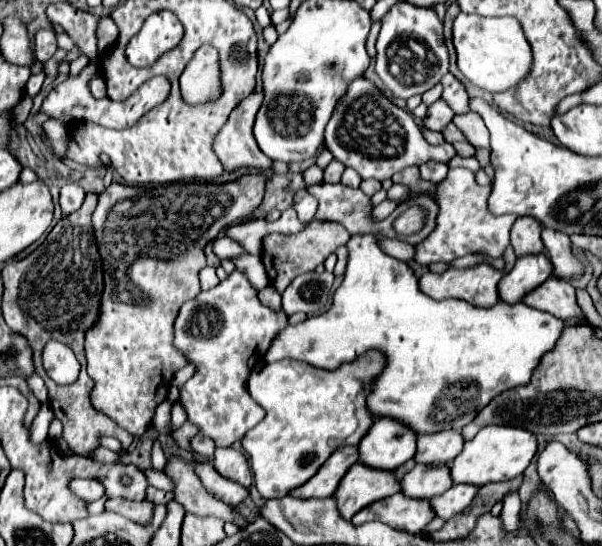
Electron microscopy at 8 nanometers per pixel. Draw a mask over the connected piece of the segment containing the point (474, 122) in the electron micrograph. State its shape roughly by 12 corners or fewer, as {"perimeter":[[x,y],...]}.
{"perimeter":[[477,113],[455,115],[453,123],[473,147],[489,149],[489,131]]}

